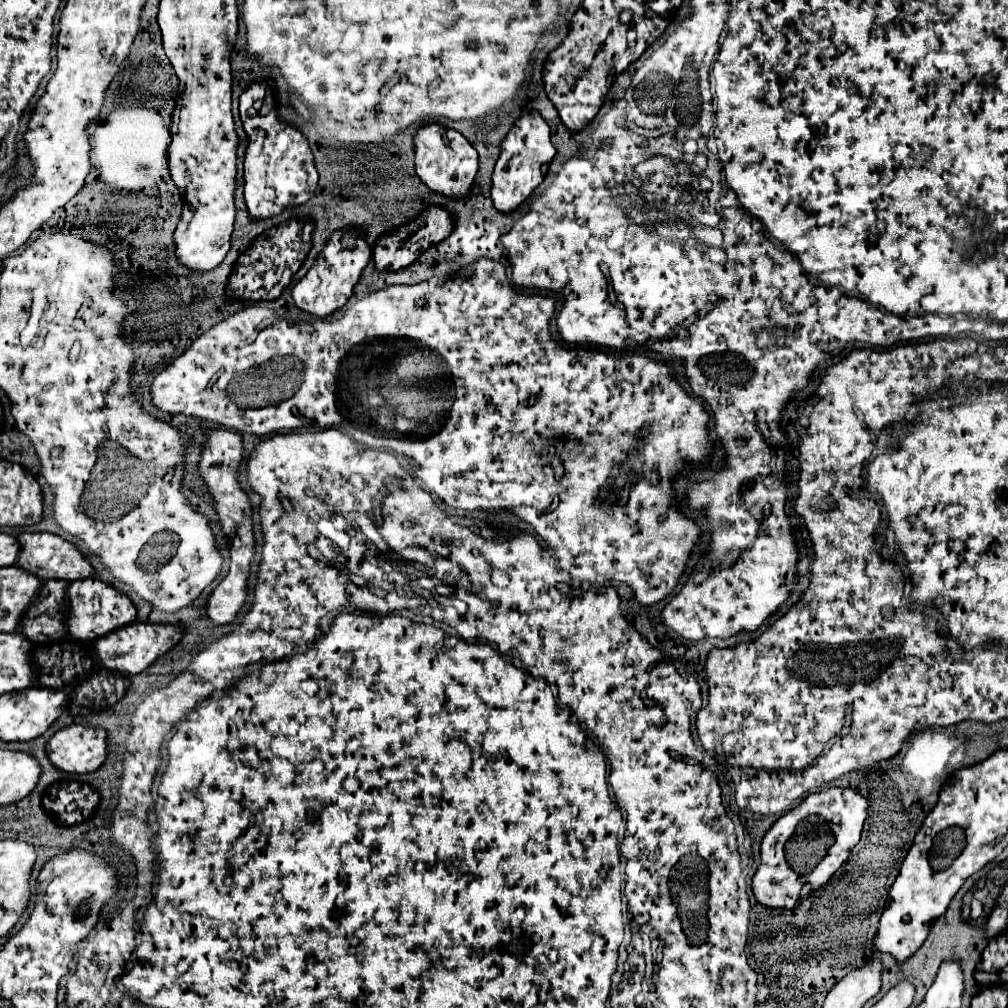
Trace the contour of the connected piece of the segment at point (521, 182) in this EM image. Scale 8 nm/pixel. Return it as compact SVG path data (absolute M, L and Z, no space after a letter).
M531 110L529 114L521 116L505 136L501 144L501 156L495 164L493 188L491 188L491 198L495 208L501 212L511 212L525 198L529 198L531 192L543 182L553 156L555 148L551 144L551 130L549 124L543 120L543 116L537 110Z

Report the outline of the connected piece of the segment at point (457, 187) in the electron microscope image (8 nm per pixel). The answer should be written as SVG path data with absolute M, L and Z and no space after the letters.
M441 124L421 126L415 136L415 172L433 190L445 196L467 196L477 174L477 152L457 130L445 128Z

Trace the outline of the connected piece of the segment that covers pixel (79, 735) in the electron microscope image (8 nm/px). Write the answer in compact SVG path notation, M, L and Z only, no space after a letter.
M73 724L47 742L49 760L71 774L95 772L107 760L107 730Z

